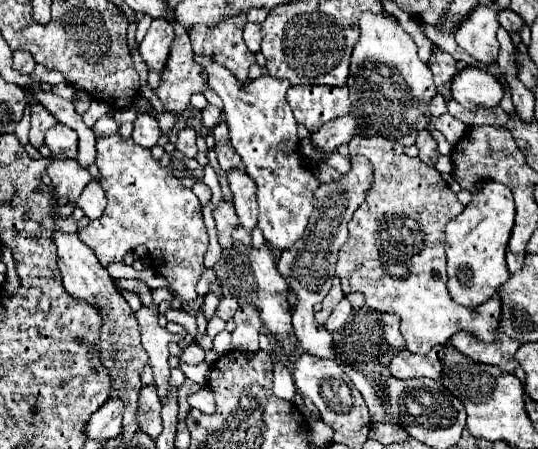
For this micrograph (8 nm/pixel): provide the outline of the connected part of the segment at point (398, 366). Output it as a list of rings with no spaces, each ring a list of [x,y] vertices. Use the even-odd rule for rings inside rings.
[[[433,346],[425,356],[411,354],[409,350],[397,352],[397,356],[389,362],[389,372],[395,378],[407,380],[413,376],[427,376],[433,380],[441,378],[441,366],[443,366],[443,346]]]

